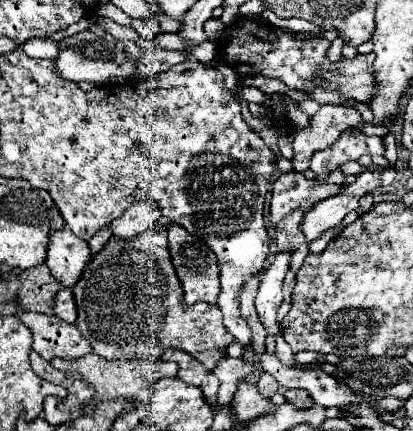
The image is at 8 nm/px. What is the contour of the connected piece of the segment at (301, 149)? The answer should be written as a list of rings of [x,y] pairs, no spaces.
[[[333,104],[321,106],[317,115],[311,119],[307,131],[295,131],[295,155],[291,161],[293,169],[305,173],[309,169],[309,159],[313,151],[331,147],[331,143],[335,143],[335,139],[343,131],[349,131],[345,129],[345,123],[353,123],[353,129],[361,131],[359,127],[363,125],[363,119],[359,111],[352,107]]]

